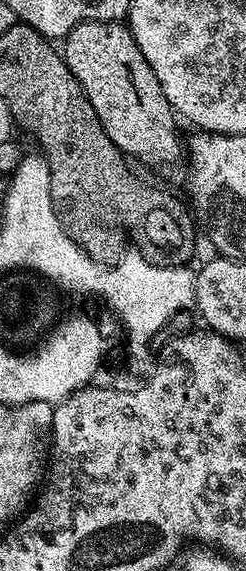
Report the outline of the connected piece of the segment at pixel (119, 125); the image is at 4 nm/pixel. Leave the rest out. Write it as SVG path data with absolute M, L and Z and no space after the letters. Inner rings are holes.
M86 20L61 41L61 55L73 78L85 90L93 114L101 122L105 134L132 161L140 160L147 168L171 168L184 163L185 140L175 129L177 113L153 74L153 66L145 62L141 46L133 38L126 23L114 20Z

